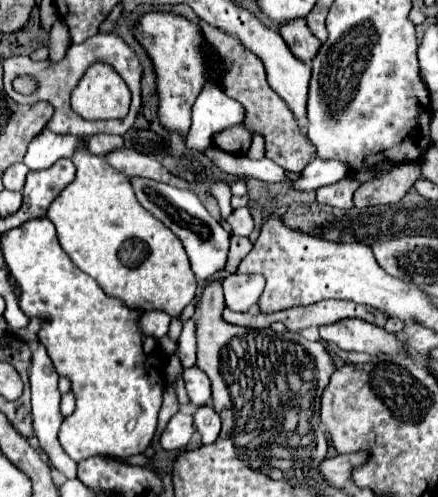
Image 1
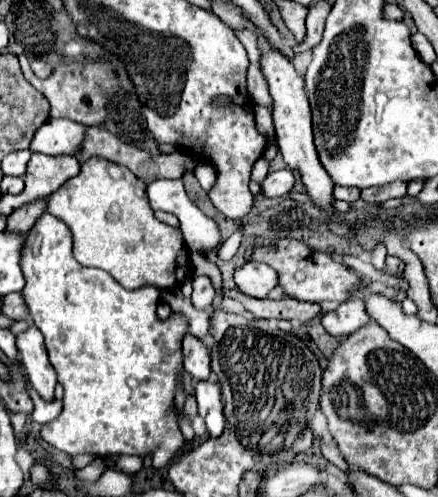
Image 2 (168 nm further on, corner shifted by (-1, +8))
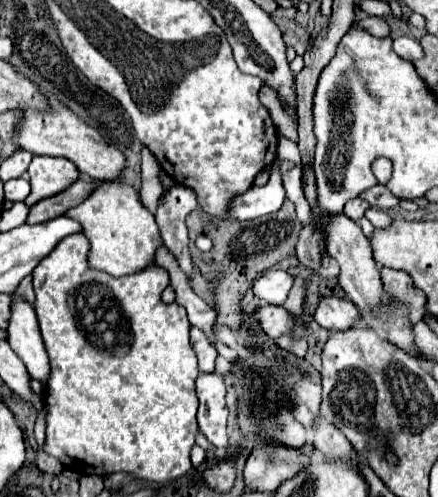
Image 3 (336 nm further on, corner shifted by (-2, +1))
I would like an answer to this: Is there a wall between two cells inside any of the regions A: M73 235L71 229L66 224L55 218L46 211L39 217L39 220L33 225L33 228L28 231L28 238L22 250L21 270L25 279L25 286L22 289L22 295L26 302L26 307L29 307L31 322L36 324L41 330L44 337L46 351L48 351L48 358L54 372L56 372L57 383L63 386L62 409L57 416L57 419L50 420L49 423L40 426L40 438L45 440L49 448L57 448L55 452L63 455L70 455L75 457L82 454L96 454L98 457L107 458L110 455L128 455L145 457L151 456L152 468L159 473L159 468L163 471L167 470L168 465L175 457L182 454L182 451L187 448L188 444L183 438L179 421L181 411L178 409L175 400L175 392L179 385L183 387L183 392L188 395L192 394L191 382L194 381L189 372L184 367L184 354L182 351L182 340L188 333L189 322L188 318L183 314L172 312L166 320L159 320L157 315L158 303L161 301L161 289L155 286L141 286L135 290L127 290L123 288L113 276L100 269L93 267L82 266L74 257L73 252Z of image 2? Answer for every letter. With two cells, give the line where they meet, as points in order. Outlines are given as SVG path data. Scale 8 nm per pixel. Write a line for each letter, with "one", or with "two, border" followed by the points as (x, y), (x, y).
A: one

